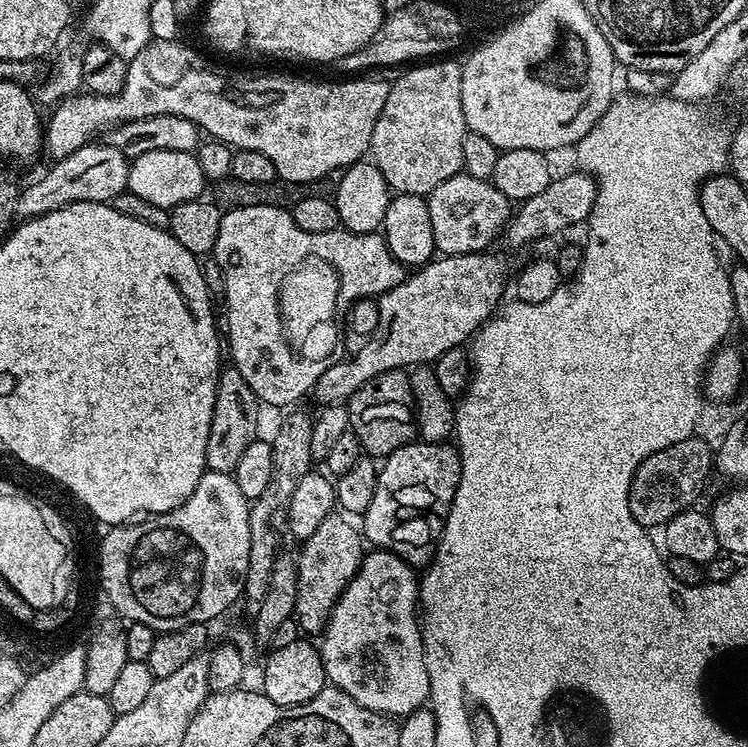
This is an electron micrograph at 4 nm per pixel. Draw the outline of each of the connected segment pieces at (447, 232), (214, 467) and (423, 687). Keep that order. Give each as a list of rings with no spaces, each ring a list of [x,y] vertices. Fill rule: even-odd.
[[[461,170],[457,176],[446,178],[442,186],[434,186],[427,196],[430,210],[430,227],[434,229],[434,242],[437,253],[446,256],[483,252],[491,249],[496,235],[507,229],[514,211],[513,201],[506,198],[491,180],[467,176]]]
[[[228,366],[218,378],[218,390],[214,398],[214,418],[210,418],[210,438],[206,438],[207,471],[235,473],[246,446],[258,439],[260,428],[260,399],[250,390],[246,378],[238,374],[235,366]]]
[[[372,550],[365,555],[364,559],[360,561],[360,568],[356,571],[356,576],[348,583],[344,593],[340,595],[340,601],[332,607],[332,614],[328,618],[322,639],[324,641],[319,641],[318,647],[324,663],[327,683],[331,687],[340,688],[346,694],[350,694],[350,698],[354,698],[354,702],[358,702],[358,706],[366,706],[366,710],[374,710],[383,716],[403,718],[412,712],[417,712],[419,708],[423,708],[429,703],[432,687],[430,686],[430,674],[426,674],[424,637],[421,625],[418,623],[418,572],[413,565],[409,564],[407,560],[403,560],[402,557],[383,550]]]

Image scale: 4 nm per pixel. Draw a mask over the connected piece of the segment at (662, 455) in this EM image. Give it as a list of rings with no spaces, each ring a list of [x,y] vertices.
[[[696,434],[644,459],[631,480],[630,510],[634,520],[649,530],[665,527],[674,516],[698,504],[713,466],[713,449]]]

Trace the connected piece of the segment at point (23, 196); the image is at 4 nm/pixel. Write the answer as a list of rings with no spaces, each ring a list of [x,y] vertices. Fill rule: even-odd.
[[[106,142],[83,144],[78,150],[74,150],[74,154],[55,161],[51,165],[53,168],[41,180],[28,185],[25,183],[21,187],[16,199],[16,216],[25,221],[78,202],[109,203],[118,194],[128,191],[129,163],[129,157],[114,150]]]

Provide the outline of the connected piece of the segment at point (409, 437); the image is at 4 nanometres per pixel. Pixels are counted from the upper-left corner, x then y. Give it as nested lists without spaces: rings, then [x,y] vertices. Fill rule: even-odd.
[[[405,369],[384,371],[364,383],[346,402],[349,429],[359,440],[361,449],[373,458],[389,456],[417,437],[408,372]]]

